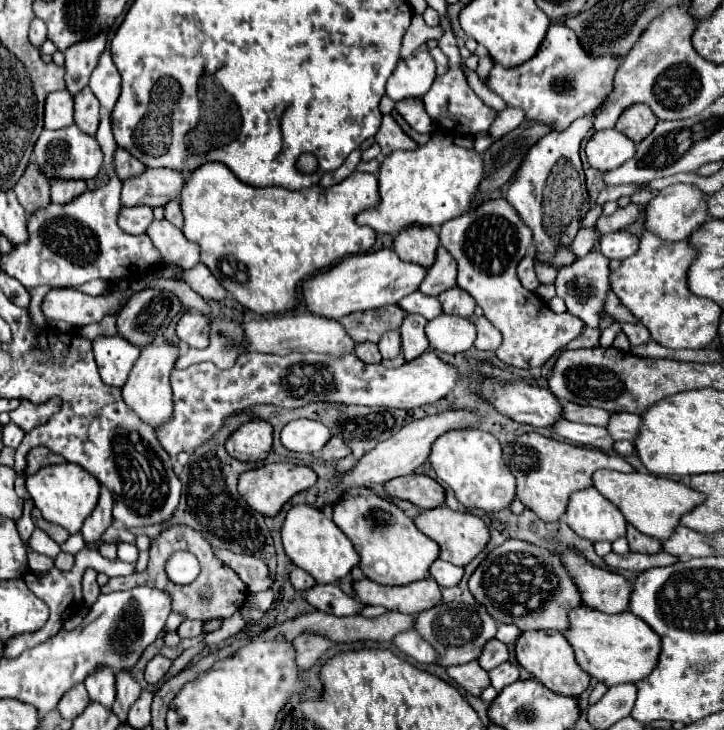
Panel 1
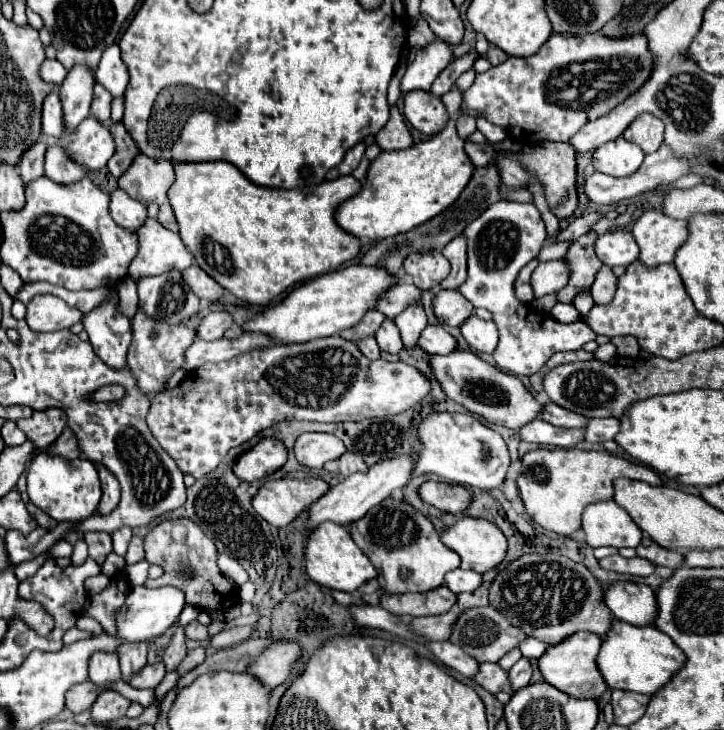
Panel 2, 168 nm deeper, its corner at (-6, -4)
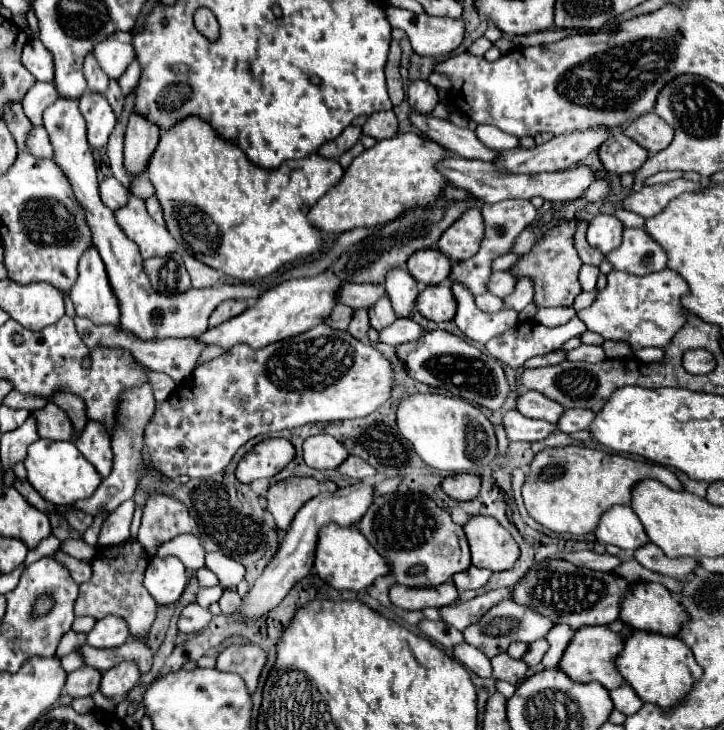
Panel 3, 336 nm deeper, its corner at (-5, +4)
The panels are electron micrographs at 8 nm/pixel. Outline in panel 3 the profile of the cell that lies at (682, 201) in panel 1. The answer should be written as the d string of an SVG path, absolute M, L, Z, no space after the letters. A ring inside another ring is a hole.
M624 228L622 246L606 256L616 270L628 274L652 274L666 268L666 252L646 228Z

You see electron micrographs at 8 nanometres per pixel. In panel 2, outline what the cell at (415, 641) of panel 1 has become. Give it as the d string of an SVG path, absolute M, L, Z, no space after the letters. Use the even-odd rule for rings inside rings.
M431 642L429 650L433 652L433 656L443 662L447 668L461 672L467 678L473 678L473 674L479 672L479 664L475 658L471 658L469 654L465 654L461 650L461 646L455 646L451 642Z

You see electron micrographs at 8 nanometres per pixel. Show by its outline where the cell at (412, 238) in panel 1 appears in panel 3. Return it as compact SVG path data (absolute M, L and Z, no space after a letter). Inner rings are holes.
M436 248L418 250L408 258L408 272L420 284L442 284L450 274L452 262Z

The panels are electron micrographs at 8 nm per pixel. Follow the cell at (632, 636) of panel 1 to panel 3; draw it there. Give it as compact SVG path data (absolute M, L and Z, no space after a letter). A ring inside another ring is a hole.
M632 630L628 634L622 652L616 656L616 670L644 702L652 702L662 708L676 706L702 676L702 668L696 664L692 650L680 638L648 634L646 630Z

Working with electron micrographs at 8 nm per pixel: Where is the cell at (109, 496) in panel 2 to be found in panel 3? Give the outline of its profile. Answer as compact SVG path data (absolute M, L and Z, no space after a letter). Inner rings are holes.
M88 422L76 442L76 448L84 454L84 458L88 458L88 462L100 472L102 478L108 478L112 472L112 448L110 436L100 424Z

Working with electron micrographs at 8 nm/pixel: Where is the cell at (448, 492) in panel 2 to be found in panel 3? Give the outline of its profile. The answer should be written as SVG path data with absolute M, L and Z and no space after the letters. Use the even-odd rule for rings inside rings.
M454 474L454 476L442 478L440 488L450 498L466 502L466 500L474 500L476 494L480 492L480 478L474 474Z

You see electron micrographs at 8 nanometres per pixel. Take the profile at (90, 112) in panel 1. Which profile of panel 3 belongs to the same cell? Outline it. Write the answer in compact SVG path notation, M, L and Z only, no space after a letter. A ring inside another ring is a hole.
M88 54L86 60L84 60L84 76L86 76L90 92L104 94L104 90L108 90L110 78L102 72L102 68L98 66L98 62L96 62L96 58L92 54Z

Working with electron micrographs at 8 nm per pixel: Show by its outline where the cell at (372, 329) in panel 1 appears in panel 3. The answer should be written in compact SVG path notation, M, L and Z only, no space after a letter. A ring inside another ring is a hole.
M338 304L338 306L332 310L332 314L330 314L330 318L326 320L326 324L332 326L332 328L336 328L336 330L346 330L346 328L348 328L348 322L352 320L352 314L354 314L354 308L344 306L344 304Z

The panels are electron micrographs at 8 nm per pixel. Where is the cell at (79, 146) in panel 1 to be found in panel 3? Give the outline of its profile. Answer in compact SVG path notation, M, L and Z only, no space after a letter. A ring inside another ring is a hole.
M84 92L80 98L80 110L88 124L88 144L92 148L104 148L116 126L116 116L104 98L104 94Z

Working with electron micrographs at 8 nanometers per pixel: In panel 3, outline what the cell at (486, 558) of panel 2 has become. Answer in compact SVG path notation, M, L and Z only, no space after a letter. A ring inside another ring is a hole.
M470 516L464 524L464 534L468 538L472 564L476 568L488 568L492 572L510 570L520 556L512 534L490 516Z

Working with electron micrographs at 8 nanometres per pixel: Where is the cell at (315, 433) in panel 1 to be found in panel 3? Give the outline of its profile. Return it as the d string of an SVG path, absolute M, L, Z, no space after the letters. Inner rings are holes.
M316 434L304 440L304 462L316 470L338 468L348 456L348 450L330 434Z

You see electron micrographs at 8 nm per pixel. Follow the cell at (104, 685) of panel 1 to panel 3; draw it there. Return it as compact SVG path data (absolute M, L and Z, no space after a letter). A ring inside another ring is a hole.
M108 616L104 620L98 620L96 626L88 632L88 646L96 650L110 650L122 646L126 638L128 638L128 626L120 618Z

